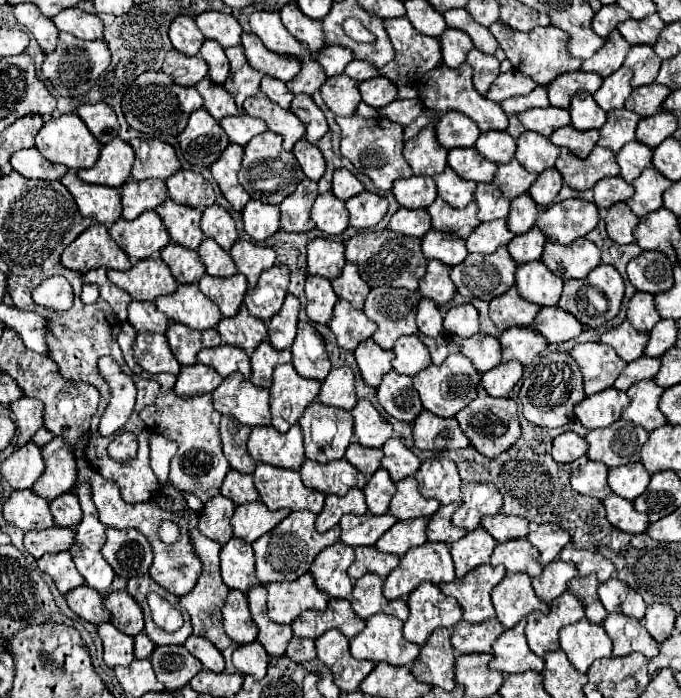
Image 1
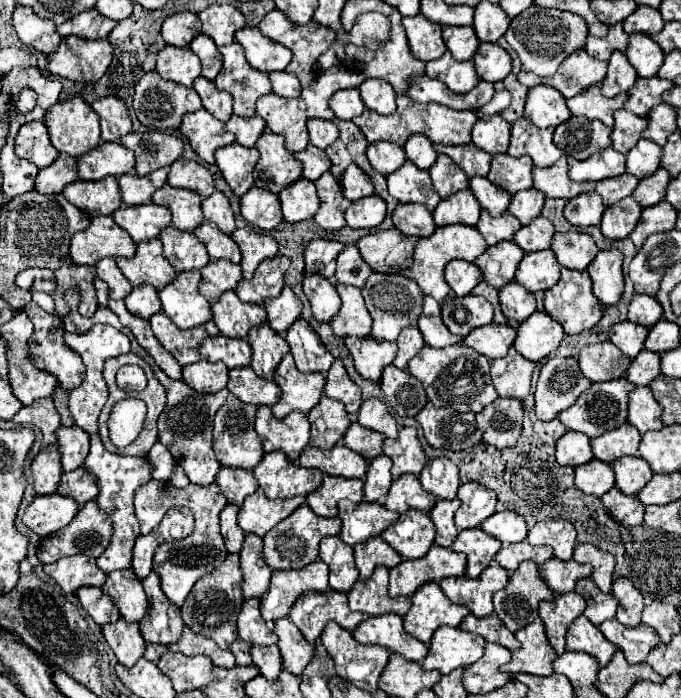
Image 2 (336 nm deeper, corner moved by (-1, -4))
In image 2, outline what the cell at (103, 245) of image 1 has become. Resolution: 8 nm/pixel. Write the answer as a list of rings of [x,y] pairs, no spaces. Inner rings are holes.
[[[99,215],[91,219],[91,225],[85,231],[75,233],[69,255],[77,265],[95,265],[103,257],[133,257],[135,243],[111,215]]]

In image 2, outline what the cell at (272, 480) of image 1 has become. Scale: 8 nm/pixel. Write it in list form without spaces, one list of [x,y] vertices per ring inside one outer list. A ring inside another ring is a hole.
[[[283,451],[265,453],[261,463],[253,469],[259,487],[269,499],[287,499],[307,495],[321,485],[323,473],[319,469],[305,469],[287,461]]]

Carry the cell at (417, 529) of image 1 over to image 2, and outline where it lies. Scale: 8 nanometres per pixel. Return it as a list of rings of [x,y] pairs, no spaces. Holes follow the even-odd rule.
[[[419,511],[419,517],[415,515],[399,515],[399,519],[389,525],[381,537],[395,547],[397,553],[401,553],[403,559],[419,559],[423,557],[435,539],[435,525],[431,517],[423,511]]]

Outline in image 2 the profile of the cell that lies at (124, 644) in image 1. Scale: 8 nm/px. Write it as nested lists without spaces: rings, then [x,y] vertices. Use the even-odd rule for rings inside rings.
[[[119,617],[115,623],[103,625],[103,637],[121,665],[131,667],[139,657],[143,657],[145,639],[139,633],[139,623],[127,623]]]

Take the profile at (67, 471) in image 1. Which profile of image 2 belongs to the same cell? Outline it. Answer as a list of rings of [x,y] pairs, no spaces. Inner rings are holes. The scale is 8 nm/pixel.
[[[59,427],[57,429],[57,441],[61,445],[61,461],[63,471],[73,471],[83,465],[87,453],[89,453],[89,433],[81,427]]]

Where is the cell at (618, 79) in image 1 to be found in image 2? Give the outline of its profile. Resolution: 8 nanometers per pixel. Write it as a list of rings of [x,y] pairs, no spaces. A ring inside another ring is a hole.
[[[615,51],[609,59],[609,71],[603,79],[603,95],[605,97],[615,97],[619,93],[627,93],[637,81],[637,71],[631,67],[627,61],[625,53]]]

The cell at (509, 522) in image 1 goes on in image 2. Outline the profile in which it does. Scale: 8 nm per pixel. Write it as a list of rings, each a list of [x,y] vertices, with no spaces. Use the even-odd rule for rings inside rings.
[[[513,511],[493,513],[489,519],[483,521],[481,529],[491,533],[493,537],[497,537],[503,545],[519,543],[527,537],[527,523],[523,521],[523,517],[519,517]]]

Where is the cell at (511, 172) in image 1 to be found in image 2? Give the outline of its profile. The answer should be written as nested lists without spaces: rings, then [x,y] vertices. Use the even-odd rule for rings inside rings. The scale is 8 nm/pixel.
[[[501,153],[501,155],[493,157],[491,171],[489,171],[487,179],[513,195],[517,191],[533,187],[531,169],[533,169],[531,157],[523,155],[523,157],[515,159],[515,157],[507,155],[507,153]]]

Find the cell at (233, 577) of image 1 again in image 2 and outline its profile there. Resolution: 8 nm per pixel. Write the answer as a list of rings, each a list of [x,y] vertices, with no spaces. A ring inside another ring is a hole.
[[[247,535],[241,549],[241,571],[243,571],[243,597],[261,597],[269,589],[269,579],[273,569],[263,559],[263,539],[257,535]]]

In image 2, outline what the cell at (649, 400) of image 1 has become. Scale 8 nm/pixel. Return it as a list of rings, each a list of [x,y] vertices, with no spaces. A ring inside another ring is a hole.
[[[635,387],[629,395],[629,423],[647,433],[651,429],[661,429],[661,405],[655,401],[649,387]]]

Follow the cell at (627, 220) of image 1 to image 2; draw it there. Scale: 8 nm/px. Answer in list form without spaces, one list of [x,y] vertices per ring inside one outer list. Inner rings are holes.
[[[627,197],[605,209],[599,227],[603,235],[609,239],[625,239],[635,229],[639,217],[641,217],[641,205],[633,197]]]

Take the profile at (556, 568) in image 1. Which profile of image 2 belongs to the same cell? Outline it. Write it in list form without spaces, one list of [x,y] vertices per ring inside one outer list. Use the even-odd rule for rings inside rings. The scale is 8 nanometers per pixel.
[[[549,559],[539,565],[539,575],[547,581],[547,585],[555,593],[569,593],[575,589],[575,583],[579,579],[585,579],[591,575],[591,565],[581,565],[571,561],[561,561],[561,559]]]

